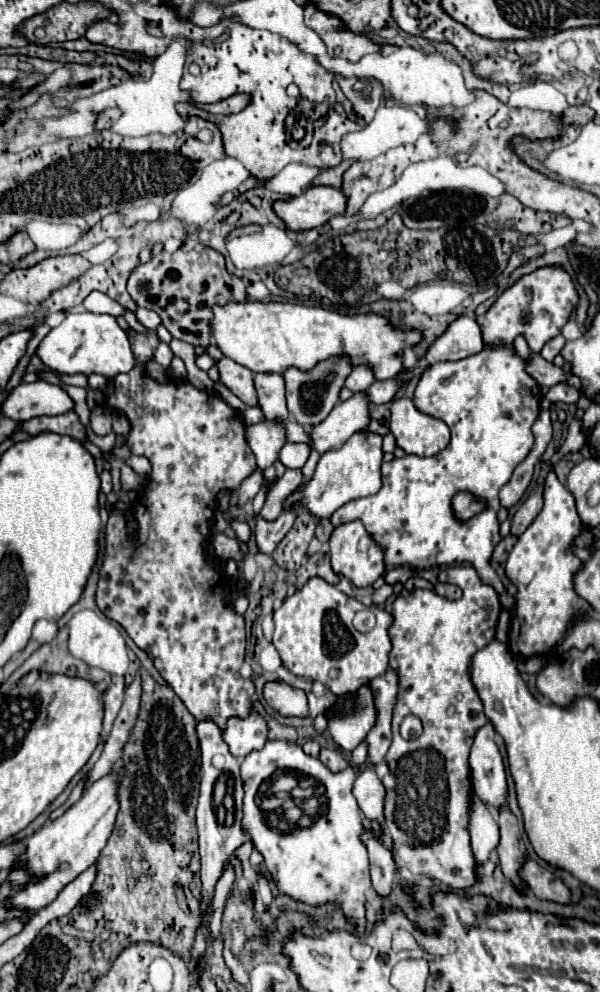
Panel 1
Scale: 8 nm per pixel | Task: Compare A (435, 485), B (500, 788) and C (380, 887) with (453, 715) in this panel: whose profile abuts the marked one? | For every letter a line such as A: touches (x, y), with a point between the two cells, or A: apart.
A: touches (476, 573)
B: touches (469, 755)
C: touches (390, 851)

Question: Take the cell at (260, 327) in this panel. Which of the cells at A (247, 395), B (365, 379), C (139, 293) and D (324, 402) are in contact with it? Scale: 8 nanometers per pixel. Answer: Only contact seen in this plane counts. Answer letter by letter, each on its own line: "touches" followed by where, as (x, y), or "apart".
A: touches (238, 363)
B: touches (370, 367)
C: touches (212, 314)
D: touches (320, 362)

